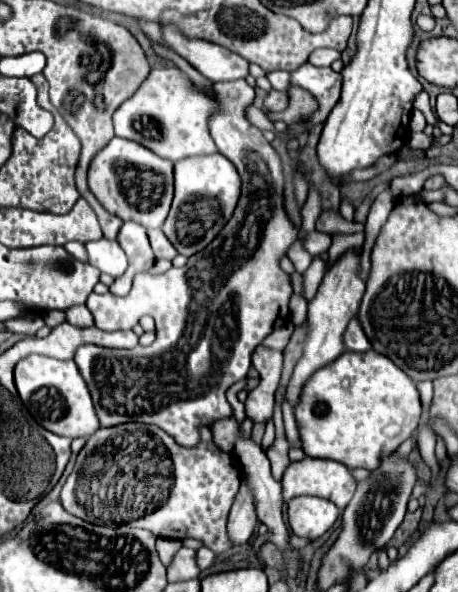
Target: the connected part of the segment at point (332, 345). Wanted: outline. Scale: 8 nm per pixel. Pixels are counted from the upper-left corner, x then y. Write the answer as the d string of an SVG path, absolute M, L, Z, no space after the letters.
M343 254L335 266L331 270L327 270L323 282L319 284L319 290L315 294L315 298L309 302L309 312L307 312L307 338L303 342L303 354L299 358L299 362L295 364L293 376L289 380L287 386L287 402L297 408L299 400L301 400L301 392L303 392L303 384L311 378L311 374L315 374L319 368L331 364L333 360L337 360L343 354L343 332L349 324L349 320L357 314L363 292L365 292L365 284L363 280L357 276L359 270L359 256L357 254Z

